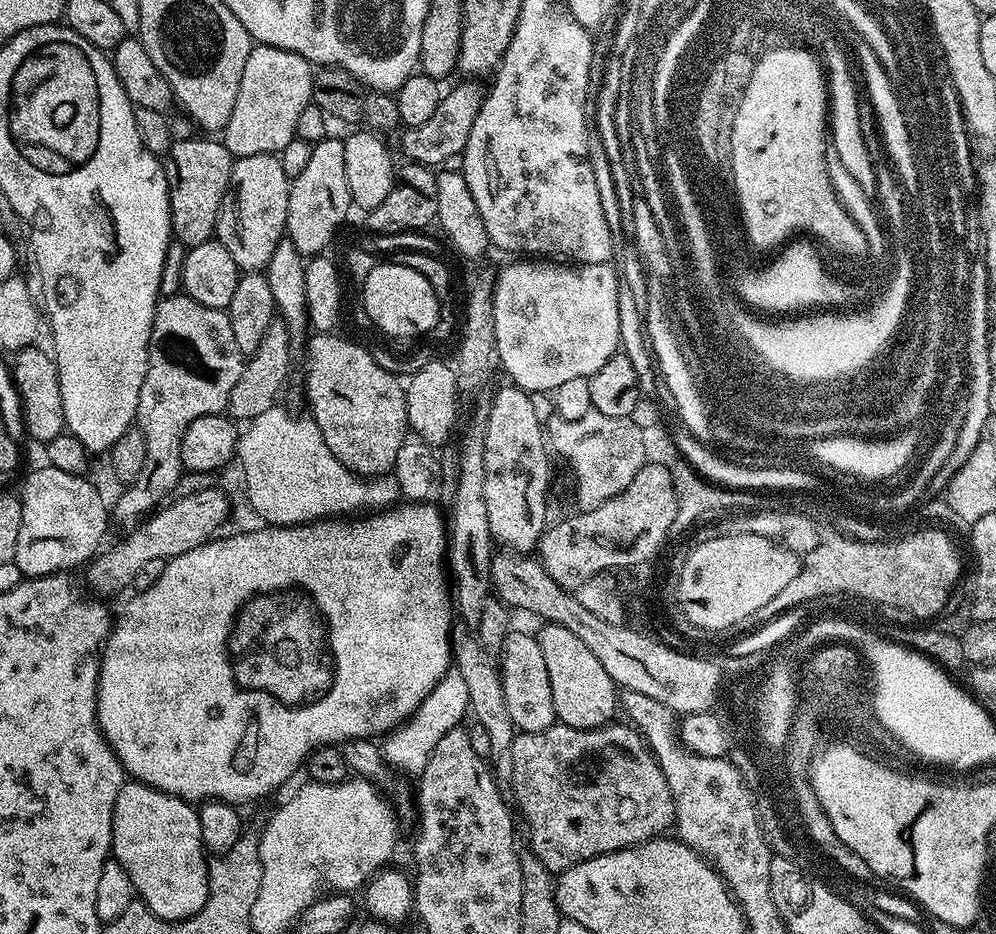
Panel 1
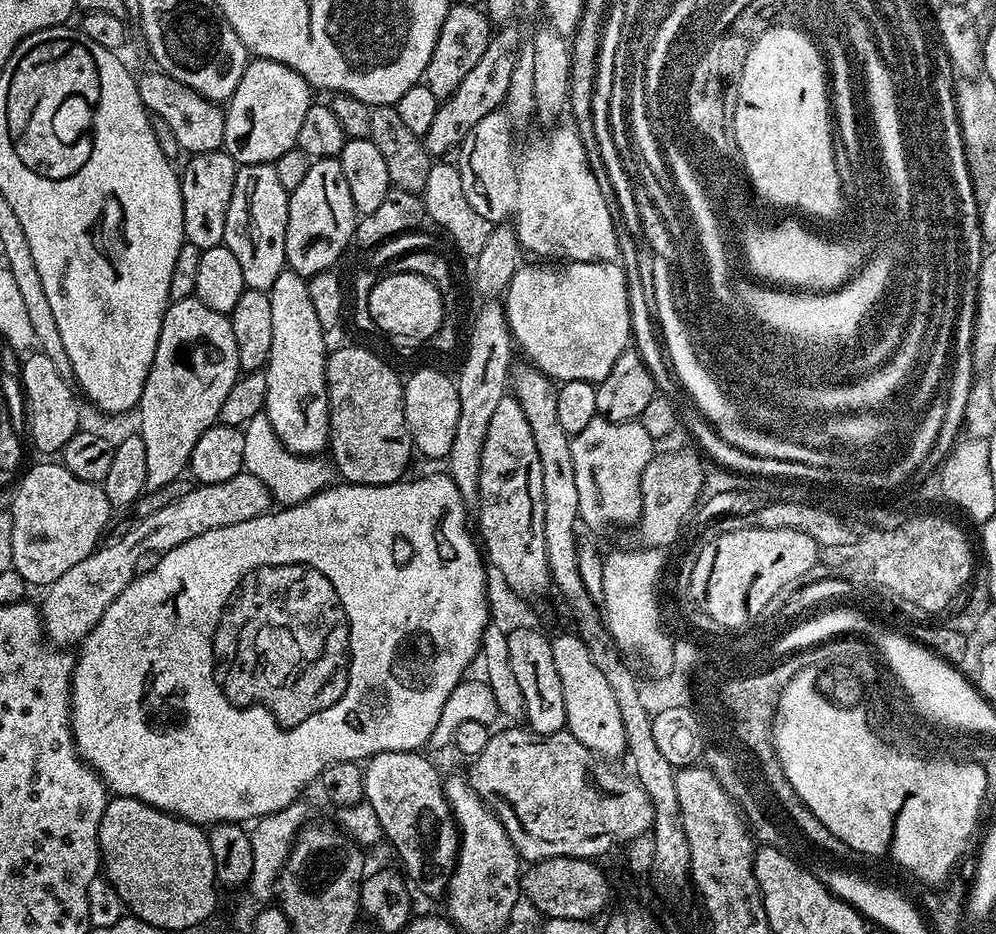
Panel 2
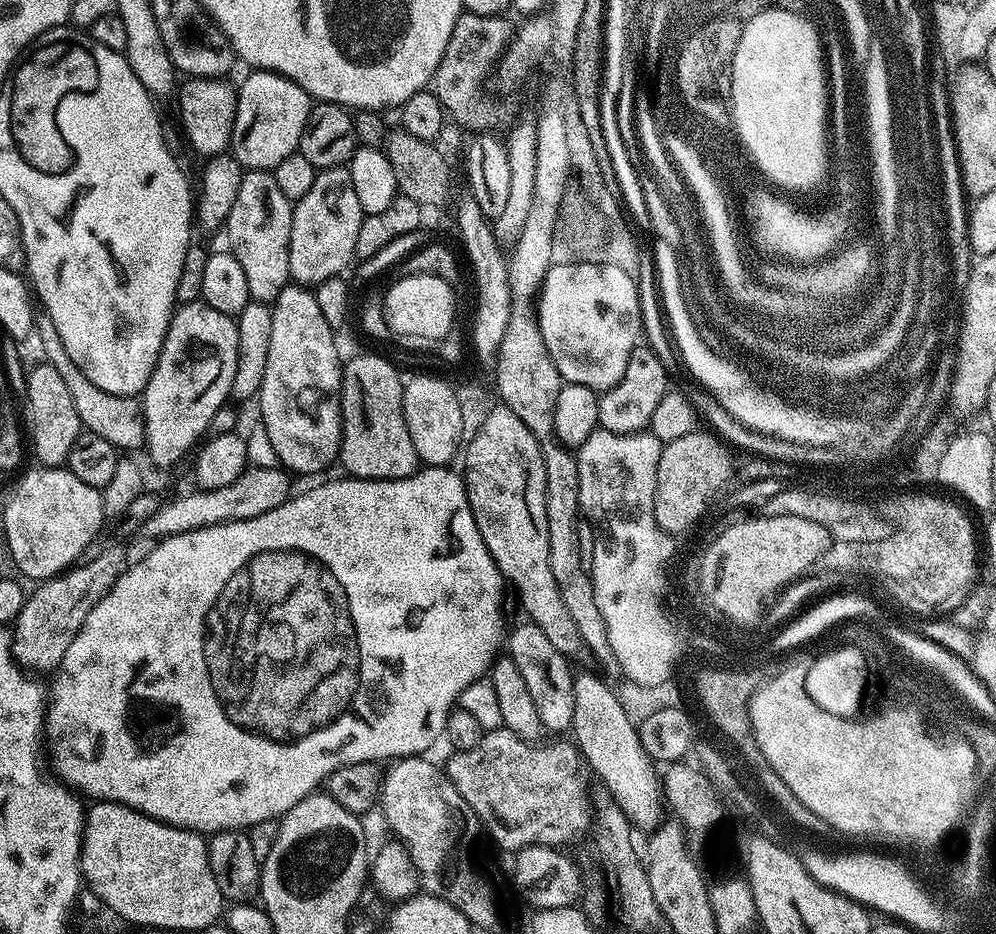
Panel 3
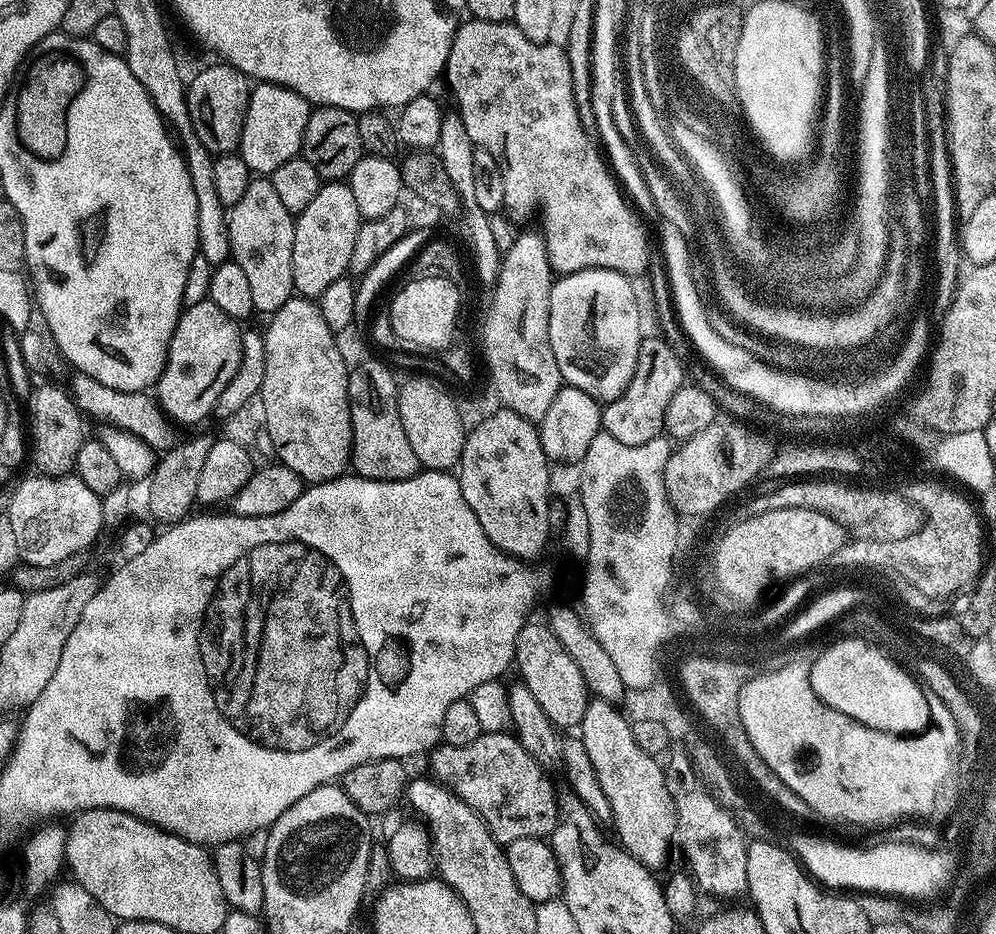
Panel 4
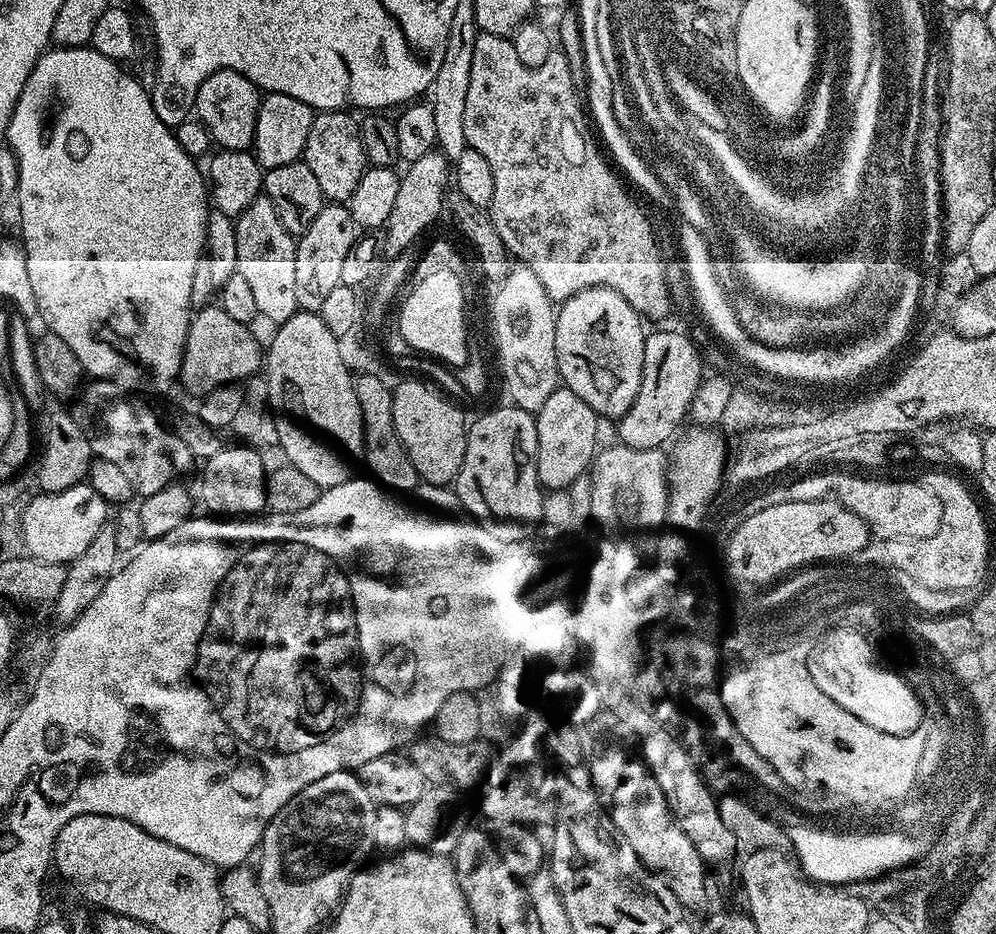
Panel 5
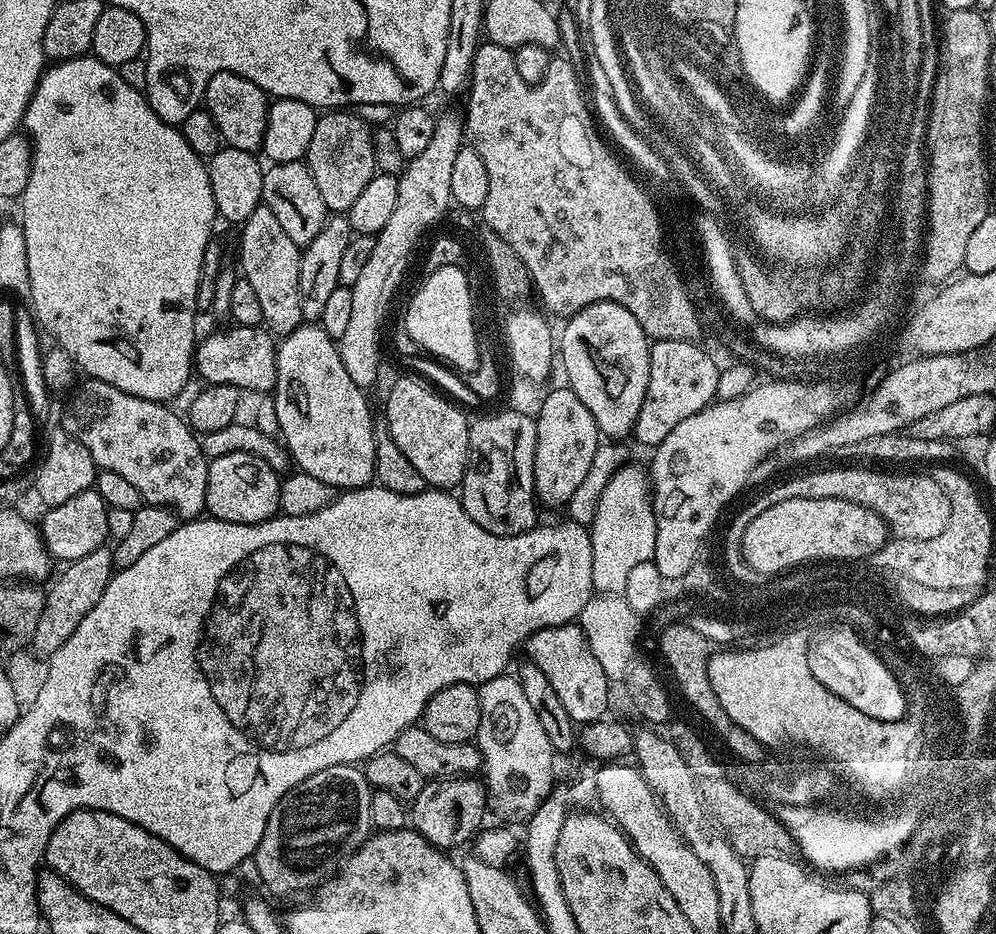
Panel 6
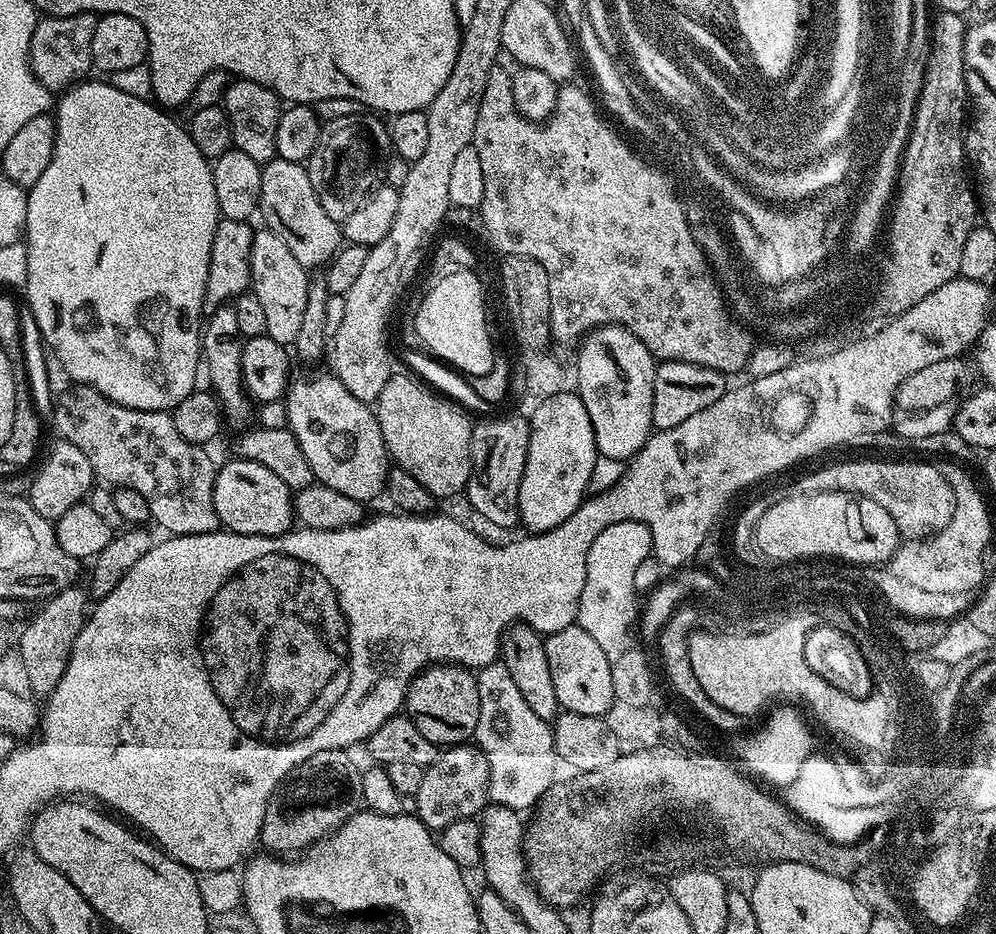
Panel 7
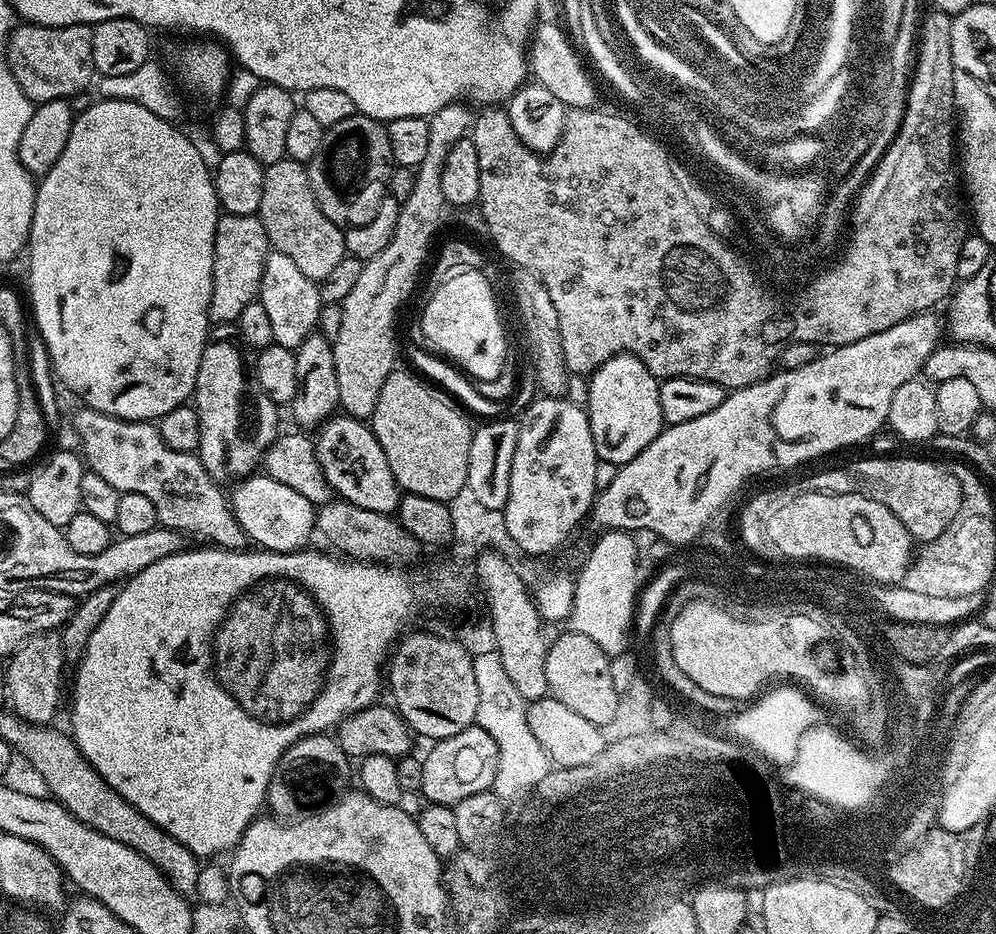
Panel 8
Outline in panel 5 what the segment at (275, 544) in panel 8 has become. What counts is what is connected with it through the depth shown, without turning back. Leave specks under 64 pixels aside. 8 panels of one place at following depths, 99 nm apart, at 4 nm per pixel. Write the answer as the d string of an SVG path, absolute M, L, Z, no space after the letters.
M222 446L218 454L214 454L210 459L203 461L204 473L200 476L200 498L198 500L209 508L209 513L220 518L248 518L253 514L260 514L266 508L266 467L264 460L252 449L252 446L240 446L244 448L228 448Z

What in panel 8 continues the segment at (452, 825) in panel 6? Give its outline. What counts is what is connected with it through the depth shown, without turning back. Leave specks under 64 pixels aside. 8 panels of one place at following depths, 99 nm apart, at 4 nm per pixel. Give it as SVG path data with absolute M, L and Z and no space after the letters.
M478 726L450 734L450 738L437 740L428 753L423 753L422 786L419 795L425 796L428 804L454 806L470 794L482 794L496 783L498 774L498 742Z

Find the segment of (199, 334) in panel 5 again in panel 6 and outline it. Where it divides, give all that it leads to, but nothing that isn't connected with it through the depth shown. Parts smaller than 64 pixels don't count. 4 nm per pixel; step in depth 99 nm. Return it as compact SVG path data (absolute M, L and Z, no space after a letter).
M229 327L229 332L216 332L199 341L196 346L194 368L208 384L229 384L243 391L268 394L275 389L278 378L276 361L277 341L263 327Z

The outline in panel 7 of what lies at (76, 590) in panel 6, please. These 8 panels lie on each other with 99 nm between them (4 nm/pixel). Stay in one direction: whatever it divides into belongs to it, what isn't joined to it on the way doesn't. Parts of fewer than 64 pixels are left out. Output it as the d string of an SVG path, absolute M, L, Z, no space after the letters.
M75 584L58 594L51 596L39 608L36 616L27 624L16 644L22 648L26 670L30 674L32 684L38 690L51 693L54 686L62 678L69 661L70 650L73 648L74 638L81 632L87 619L88 601L87 591L81 585Z

